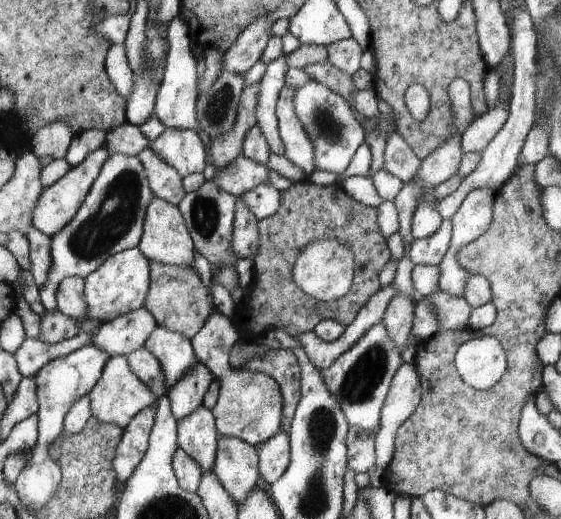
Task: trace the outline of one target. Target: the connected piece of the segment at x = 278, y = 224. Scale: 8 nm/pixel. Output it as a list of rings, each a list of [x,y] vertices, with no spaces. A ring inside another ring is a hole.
[[[306,180],[291,184],[289,189],[281,193],[281,205],[271,216],[258,220],[260,231],[260,244],[258,254],[253,259],[254,279],[252,288],[246,293],[243,302],[236,305],[234,310],[233,325],[237,325],[238,331],[248,331],[253,335],[267,333],[271,329],[283,329],[285,333],[298,337],[300,333],[313,332],[314,327],[323,320],[333,320],[348,326],[353,323],[355,316],[367,303],[367,300],[381,287],[380,273],[386,263],[392,259],[386,239],[382,236],[378,226],[376,208],[367,207],[353,199],[340,185],[320,186]],[[353,210],[353,220],[347,218],[347,211]],[[321,238],[333,238],[339,240],[354,257],[354,278],[347,294],[332,302],[319,302],[314,297],[308,296],[294,283],[292,277],[292,265],[295,263],[298,253],[311,241]]]

